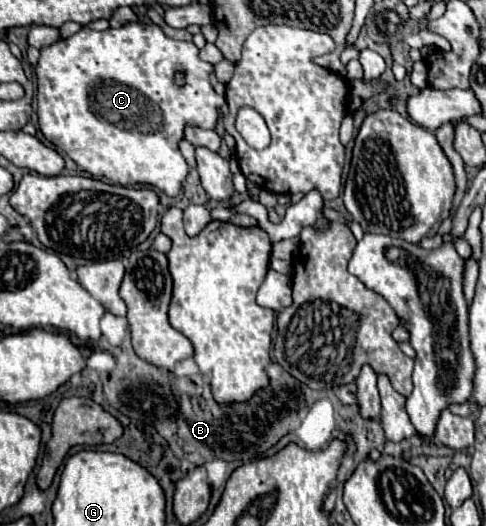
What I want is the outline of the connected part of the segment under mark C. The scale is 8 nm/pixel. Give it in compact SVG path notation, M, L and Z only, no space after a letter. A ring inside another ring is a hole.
M129 23L123 29L107 29L107 31L93 31L91 27L85 25L81 31L77 31L69 39L57 41L49 47L43 47L39 63L35 67L35 73L37 73L38 127L49 143L53 143L57 149L65 151L83 171L87 171L91 177L95 177L99 181L117 183L117 185L135 185L135 183L153 185L161 191L165 191L171 197L175 197L181 191L181 185L183 185L187 171L189 171L189 167L187 167L187 163L185 163L185 159L183 159L183 155L177 147L177 141L183 137L185 125L197 125L197 127L203 127L203 129L213 129L218 118L218 110L221 105L226 103L225 96L217 94L211 87L213 65L199 59L199 49L193 43L169 39L157 25L145 25L145 23ZM177 73L183 75L183 85L175 83Z

